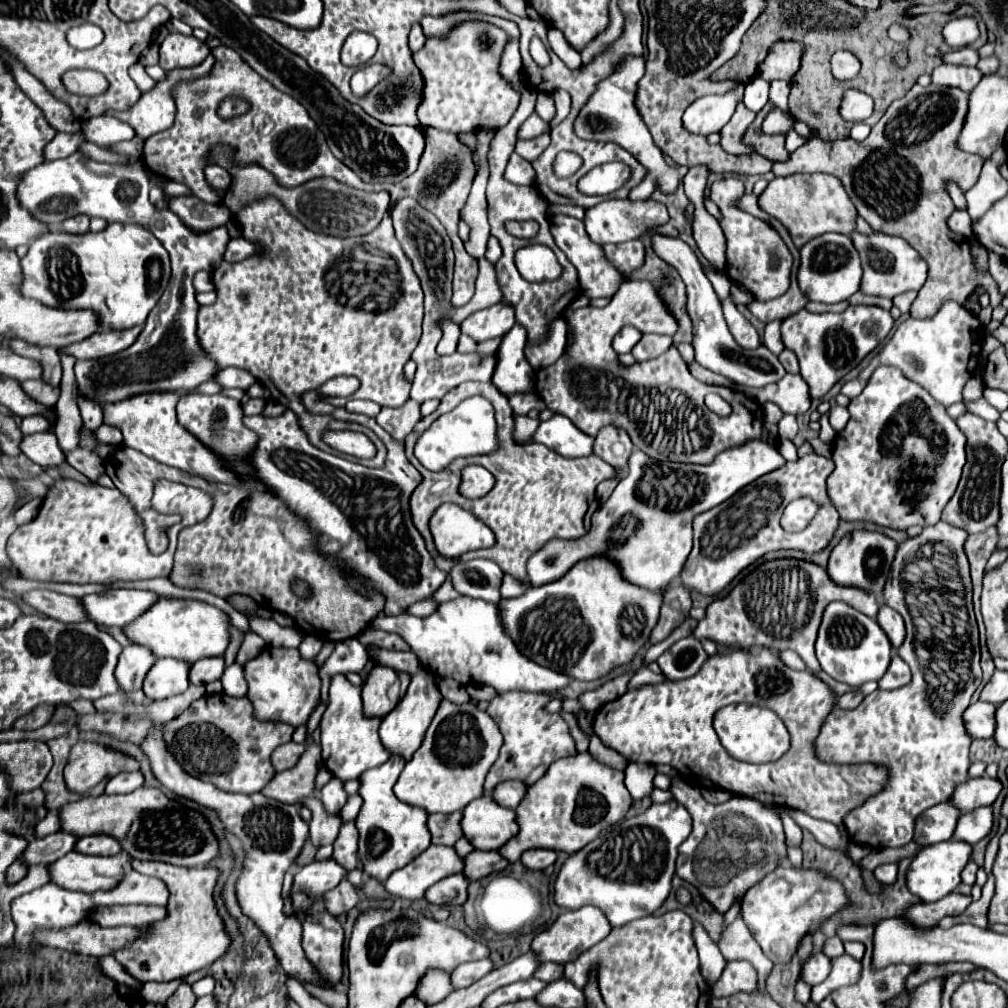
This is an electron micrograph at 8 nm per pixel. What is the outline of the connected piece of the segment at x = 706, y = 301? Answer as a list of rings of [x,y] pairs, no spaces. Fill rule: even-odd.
[[[653,234],[651,244],[653,244],[655,254],[661,260],[665,260],[667,264],[671,264],[673,268],[677,268],[683,282],[687,284],[687,312],[689,312],[689,316],[693,320],[695,360],[703,368],[733,380],[737,386],[761,388],[761,386],[775,384],[777,380],[781,380],[781,376],[785,376],[787,372],[785,372],[785,368],[781,366],[781,362],[777,360],[775,354],[771,354],[765,346],[759,346],[755,350],[745,350],[733,340],[733,336],[731,336],[731,332],[727,328],[727,322],[723,318],[723,312],[721,312],[721,302],[719,302],[711,282],[703,274],[699,258],[691,250],[691,246],[685,244],[679,238],[669,238],[669,236],[661,236],[661,234]]]

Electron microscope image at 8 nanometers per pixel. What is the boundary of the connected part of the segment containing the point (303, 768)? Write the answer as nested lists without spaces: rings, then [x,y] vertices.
[[[309,736],[307,750],[297,762],[297,766],[285,772],[277,772],[275,778],[261,790],[261,794],[279,800],[283,804],[303,804],[303,798],[317,796],[315,776],[319,760],[321,760],[321,748],[313,740],[313,736]]]

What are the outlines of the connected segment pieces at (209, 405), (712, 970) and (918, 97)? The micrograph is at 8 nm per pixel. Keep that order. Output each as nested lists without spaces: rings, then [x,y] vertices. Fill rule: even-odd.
[[[191,392],[191,394],[183,394],[179,398],[177,414],[179,414],[179,424],[185,430],[189,430],[197,440],[201,440],[201,444],[205,444],[211,452],[217,452],[217,456],[221,456],[221,460],[229,460],[229,464],[235,464],[233,468],[237,468],[237,472],[249,472],[249,468],[245,468],[245,464],[241,464],[241,460],[245,460],[245,456],[249,456],[249,452],[253,452],[253,448],[257,448],[257,434],[253,430],[245,428],[241,402],[237,402],[225,394],[207,396],[207,394]]]
[[[695,924],[693,938],[699,950],[701,974],[708,983],[713,984],[720,978],[727,960],[721,956],[721,950],[717,948],[717,944],[707,936],[707,932],[699,924]]]
[[[915,84],[903,98],[887,108],[879,124],[871,128],[871,134],[863,142],[855,142],[853,138],[835,142],[813,138],[797,148],[787,162],[773,164],[775,176],[791,176],[799,172],[835,174],[857,206],[859,216],[867,220],[875,232],[899,236],[923,256],[929,264],[929,276],[911,304],[913,318],[933,316],[945,300],[965,302],[977,288],[983,288],[989,294],[993,308],[1005,298],[993,276],[975,268],[969,241],[951,232],[947,226],[947,218],[953,214],[955,206],[945,184],[951,180],[967,192],[977,182],[983,166],[981,156],[965,154],[957,148],[967,102],[969,94],[959,88],[931,90]],[[875,152],[879,152],[879,158],[871,158]]]

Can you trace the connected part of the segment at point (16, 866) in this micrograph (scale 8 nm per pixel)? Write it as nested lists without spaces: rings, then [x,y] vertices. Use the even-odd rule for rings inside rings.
[[[15,860],[11,866],[9,866],[9,870],[7,870],[7,878],[13,882],[17,882],[17,880],[21,880],[25,874],[27,874],[27,866],[21,862],[21,860]]]

